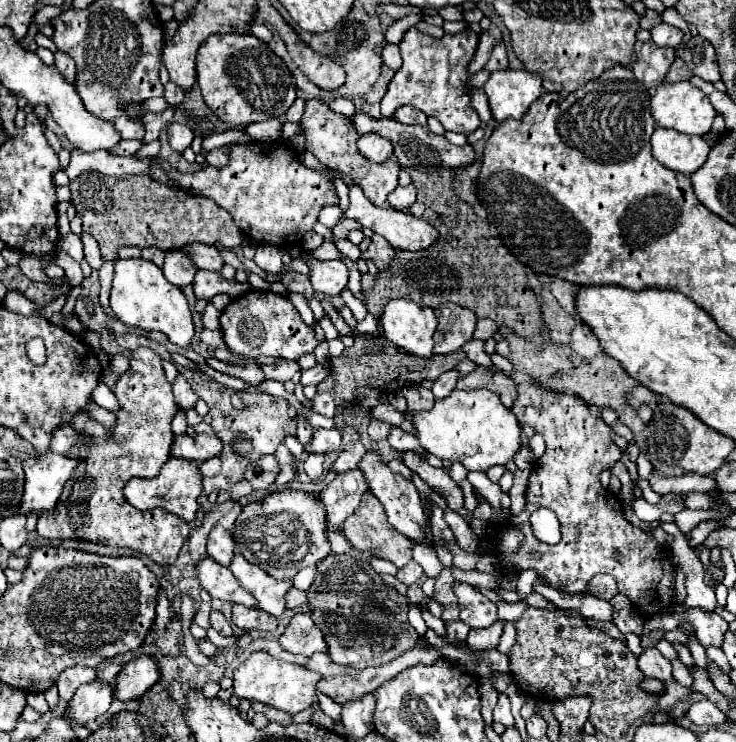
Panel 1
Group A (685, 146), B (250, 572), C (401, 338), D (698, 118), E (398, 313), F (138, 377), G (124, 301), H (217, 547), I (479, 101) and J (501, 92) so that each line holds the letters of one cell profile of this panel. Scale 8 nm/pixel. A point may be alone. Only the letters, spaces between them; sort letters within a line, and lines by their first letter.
A
B
C E
D
F
G
H
I
J

